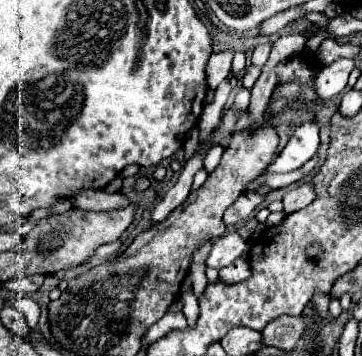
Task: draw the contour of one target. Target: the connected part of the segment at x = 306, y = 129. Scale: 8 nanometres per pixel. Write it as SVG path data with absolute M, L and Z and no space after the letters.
M308 120L294 130L288 144L278 154L278 158L266 168L266 172L276 174L296 170L318 152L318 146L320 146L320 124L316 120Z

